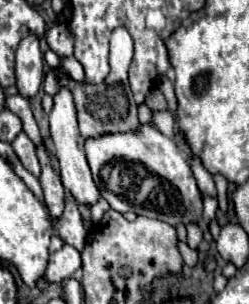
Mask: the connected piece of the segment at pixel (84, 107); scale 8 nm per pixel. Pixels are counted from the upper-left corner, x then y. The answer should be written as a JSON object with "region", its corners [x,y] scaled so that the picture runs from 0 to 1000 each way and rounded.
{"region":[[[470,92],[446,112],[446,237],[422,257],[422,270],[365,283],[349,270],[301,270],[285,257],[229,263],[221,230],[205,230],[181,250],[173,296],[189,309],[221,309],[237,283],[269,283],[293,303],[301,349],[309,349],[309,388],[317,388],[317,428],[333,454],[390,454],[390,441],[470,441],[502,428],[550,428],[558,388],[550,388],[550,342],[534,329],[526,289],[518,289],[518,217],[534,197],[534,132],[526,112],[502,92]]]}

